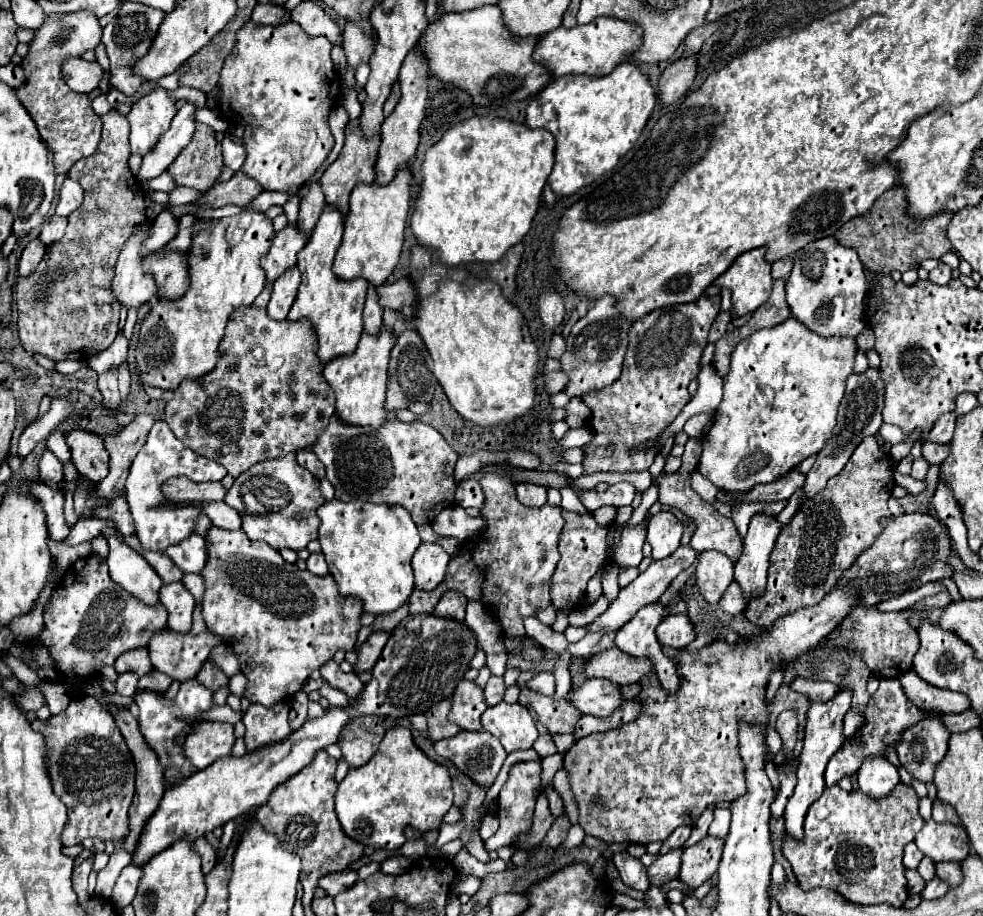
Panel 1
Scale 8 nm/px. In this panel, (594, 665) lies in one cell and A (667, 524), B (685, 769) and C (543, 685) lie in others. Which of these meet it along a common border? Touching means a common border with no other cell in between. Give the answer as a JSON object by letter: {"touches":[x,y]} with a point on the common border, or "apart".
{"A":"apart","B":{"touches":[645,675]},"C":"apart"}

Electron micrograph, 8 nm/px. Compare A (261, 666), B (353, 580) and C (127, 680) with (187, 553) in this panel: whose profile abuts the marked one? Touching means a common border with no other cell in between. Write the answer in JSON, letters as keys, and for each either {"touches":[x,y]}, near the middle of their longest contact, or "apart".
{"A":{"touches":[206,554]},"B":"apart","C":"apart"}

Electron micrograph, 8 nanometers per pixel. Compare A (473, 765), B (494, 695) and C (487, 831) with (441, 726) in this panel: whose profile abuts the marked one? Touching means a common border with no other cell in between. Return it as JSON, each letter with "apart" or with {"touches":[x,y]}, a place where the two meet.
{"A":{"touches":[447,737]},"B":"apart","C":"apart"}

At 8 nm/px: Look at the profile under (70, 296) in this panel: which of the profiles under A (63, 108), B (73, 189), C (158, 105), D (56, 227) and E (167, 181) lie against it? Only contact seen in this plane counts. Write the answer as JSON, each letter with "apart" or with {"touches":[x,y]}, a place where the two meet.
{"A":{"touches":[94,151]},"B":{"touches":[83,193]},"C":{"touches":[128,134]},"D":{"touches":[62,235]},"E":{"touches":[142,187]}}

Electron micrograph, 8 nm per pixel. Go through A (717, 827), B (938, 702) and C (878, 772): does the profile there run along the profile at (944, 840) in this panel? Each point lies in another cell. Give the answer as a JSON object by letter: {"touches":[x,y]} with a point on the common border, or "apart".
{"A":"apart","B":"apart","C":"apart"}

